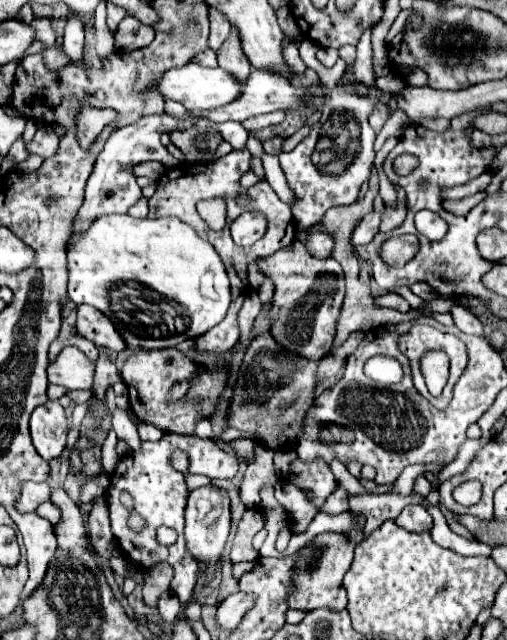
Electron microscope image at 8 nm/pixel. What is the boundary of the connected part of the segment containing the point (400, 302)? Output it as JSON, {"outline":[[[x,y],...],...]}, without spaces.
{"outline":[[[387,292],[383,296],[377,296],[375,298],[375,304],[381,306],[381,308],[395,308],[395,310],[401,310],[401,312],[405,312],[405,310],[411,308],[409,302],[403,296],[395,294],[395,292]]]}

